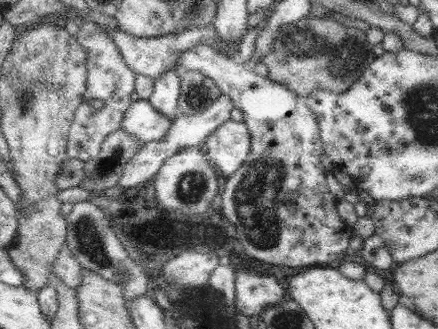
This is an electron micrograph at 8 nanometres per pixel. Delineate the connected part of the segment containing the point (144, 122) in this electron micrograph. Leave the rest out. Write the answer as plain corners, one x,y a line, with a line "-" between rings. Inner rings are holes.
137,100
125,113
121,129
145,143
163,139
171,125
172,119
157,111
152,103

